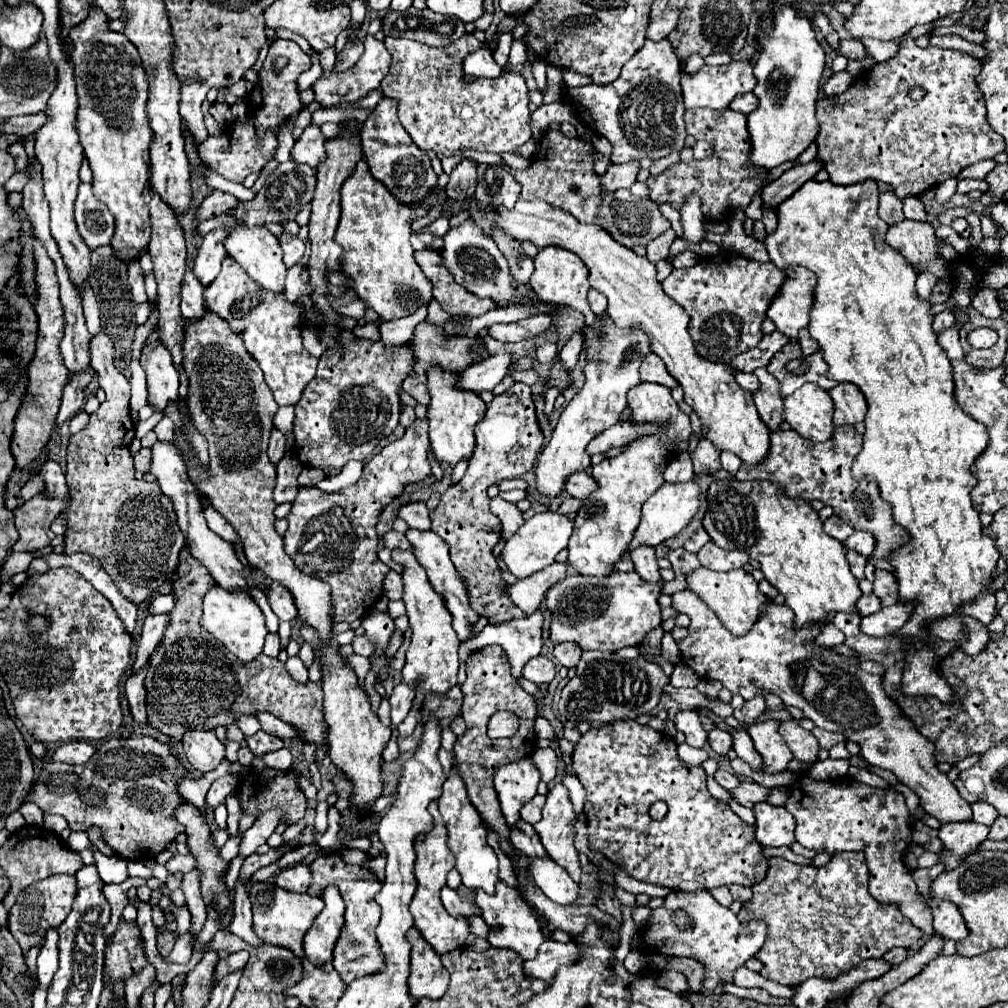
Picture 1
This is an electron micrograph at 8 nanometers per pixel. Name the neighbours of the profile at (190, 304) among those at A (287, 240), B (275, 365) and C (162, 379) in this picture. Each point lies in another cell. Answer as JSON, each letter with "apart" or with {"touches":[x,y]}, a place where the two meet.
{"A":"apart","B":{"touches":[203,299]},"C":"apart"}

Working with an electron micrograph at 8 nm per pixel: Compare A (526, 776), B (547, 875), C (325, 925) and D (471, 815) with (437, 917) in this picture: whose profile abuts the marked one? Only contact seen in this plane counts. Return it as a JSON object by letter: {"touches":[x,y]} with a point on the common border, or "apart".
{"A":"apart","B":"apart","C":"apart","D":{"touches":[446,833]}}

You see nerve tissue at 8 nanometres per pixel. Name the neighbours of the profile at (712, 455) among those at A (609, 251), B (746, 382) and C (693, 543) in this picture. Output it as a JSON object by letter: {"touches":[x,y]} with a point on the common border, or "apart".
{"A":{"touches":[713,444]},"B":"apart","C":"apart"}

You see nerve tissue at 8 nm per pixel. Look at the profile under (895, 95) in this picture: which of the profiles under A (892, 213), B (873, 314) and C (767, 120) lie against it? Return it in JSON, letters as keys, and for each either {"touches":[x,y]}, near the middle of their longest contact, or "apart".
{"A":{"touches":[897,196]},"B":{"touches":[853,183]},"C":{"touches":[817,120]}}

